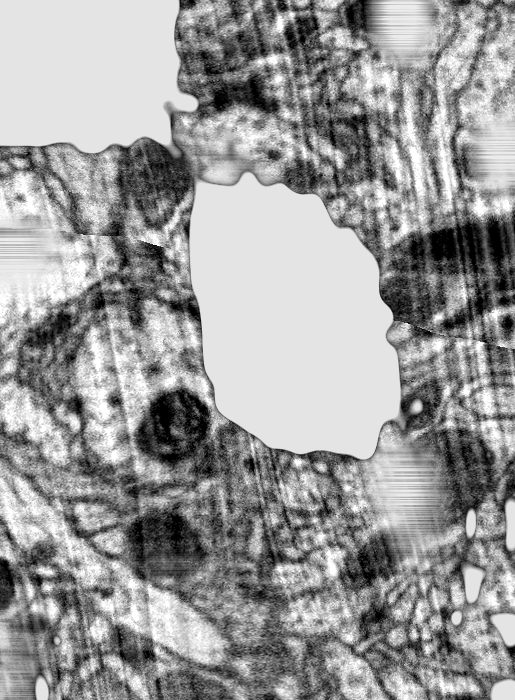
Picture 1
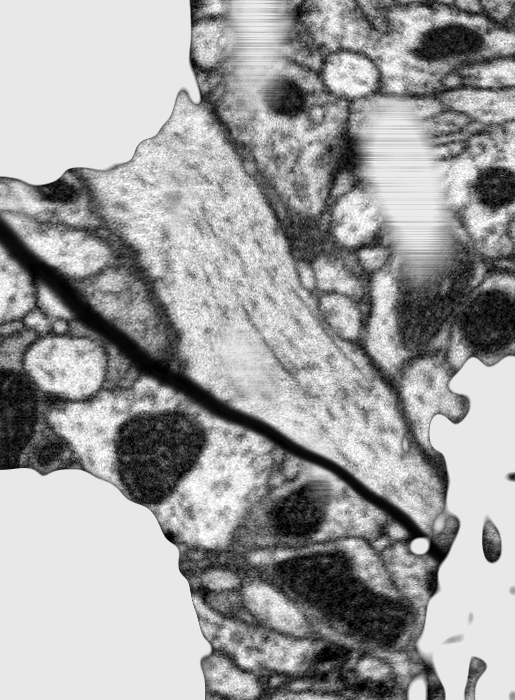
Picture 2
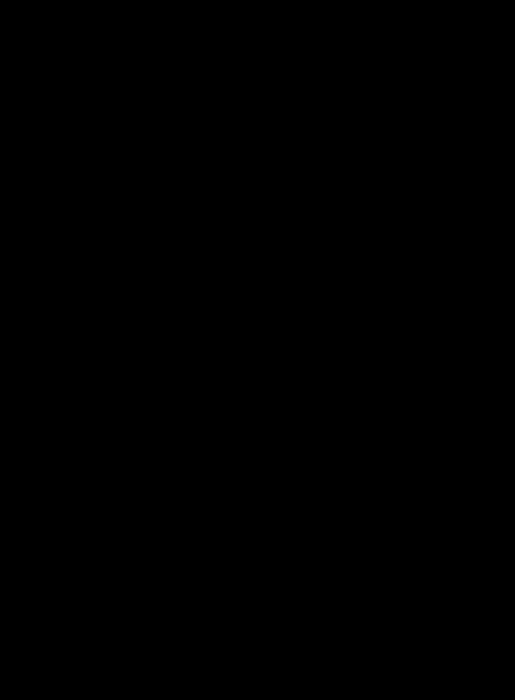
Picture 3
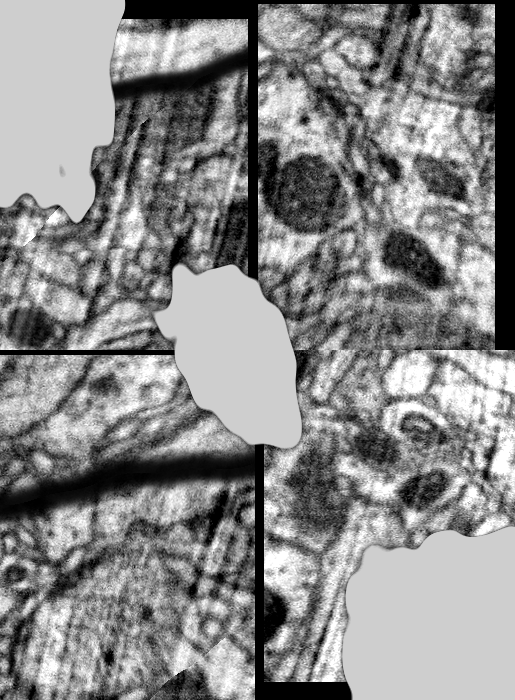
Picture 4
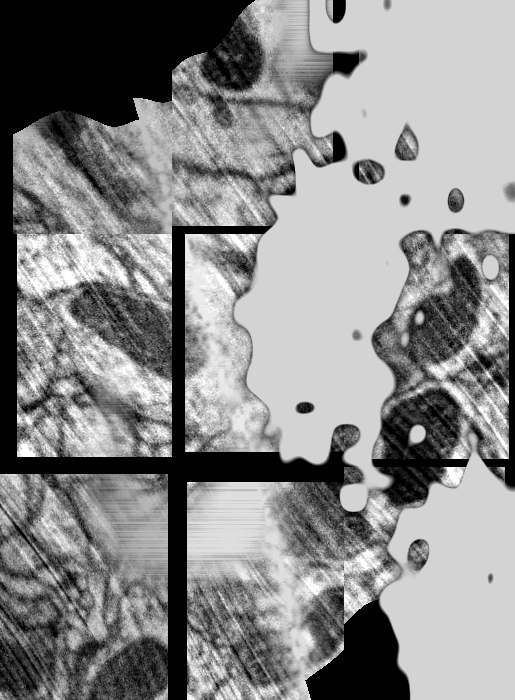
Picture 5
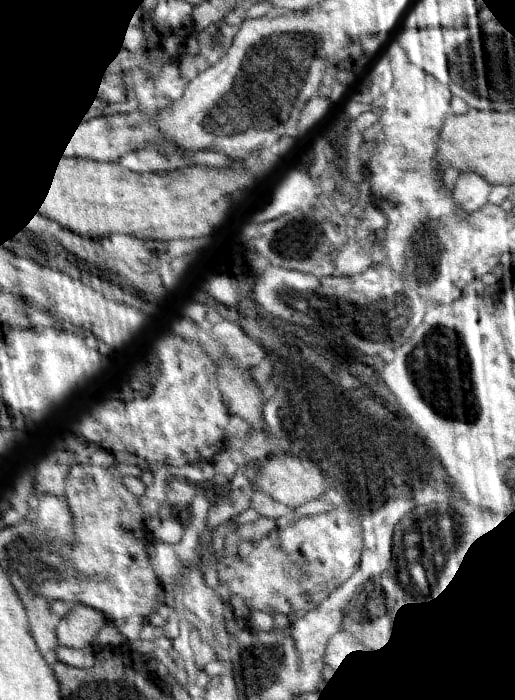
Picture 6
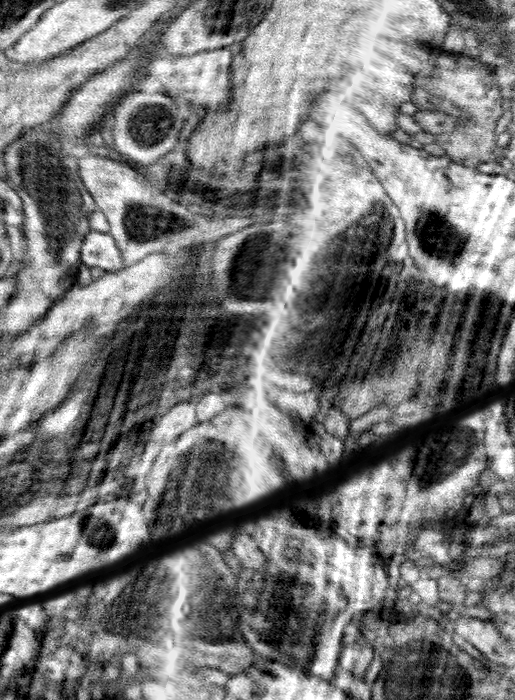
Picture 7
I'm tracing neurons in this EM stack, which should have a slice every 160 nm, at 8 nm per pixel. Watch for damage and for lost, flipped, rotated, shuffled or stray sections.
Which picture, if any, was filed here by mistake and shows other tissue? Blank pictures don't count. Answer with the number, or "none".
2

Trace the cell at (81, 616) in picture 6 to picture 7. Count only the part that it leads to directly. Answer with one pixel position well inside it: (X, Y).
(354, 660)

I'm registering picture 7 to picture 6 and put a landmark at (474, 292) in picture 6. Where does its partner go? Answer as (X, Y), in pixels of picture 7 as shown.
(411, 156)

